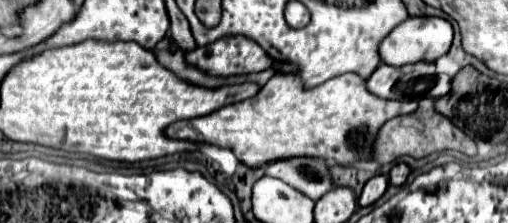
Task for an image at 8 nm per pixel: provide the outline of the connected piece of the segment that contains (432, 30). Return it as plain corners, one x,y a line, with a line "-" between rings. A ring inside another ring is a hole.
409,17
401,25
397,25
379,45
381,61
393,67
401,67
407,63
417,61
437,61
441,55
445,55
453,41
453,27
443,17

